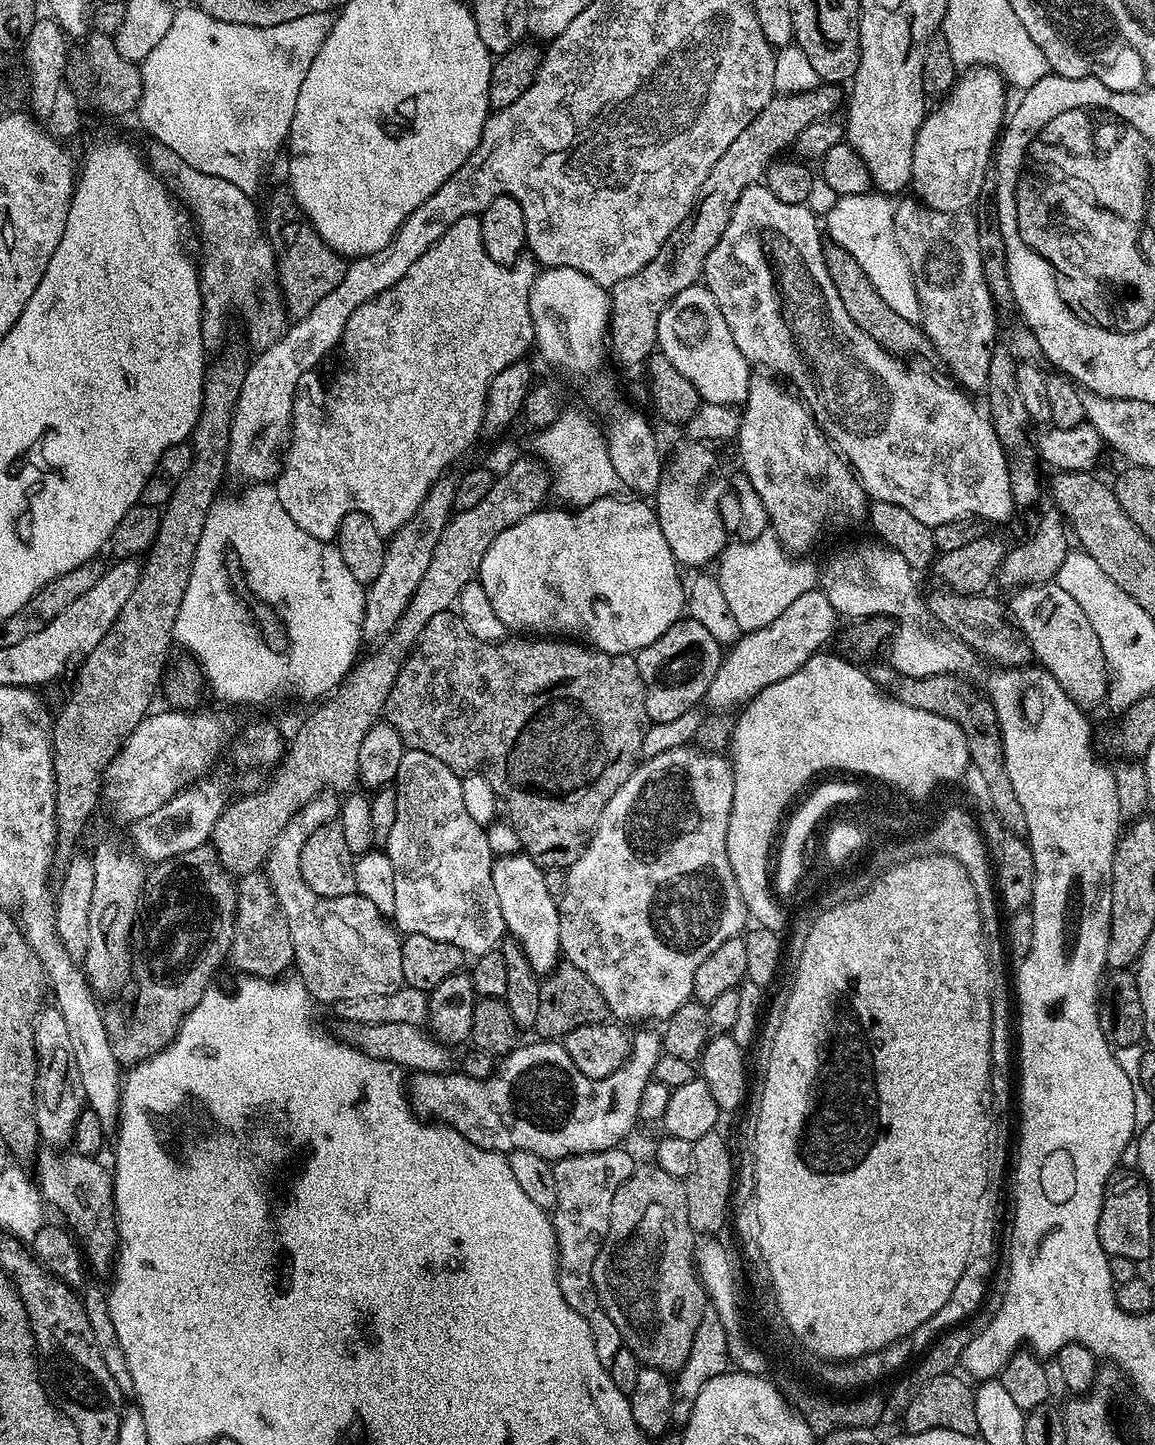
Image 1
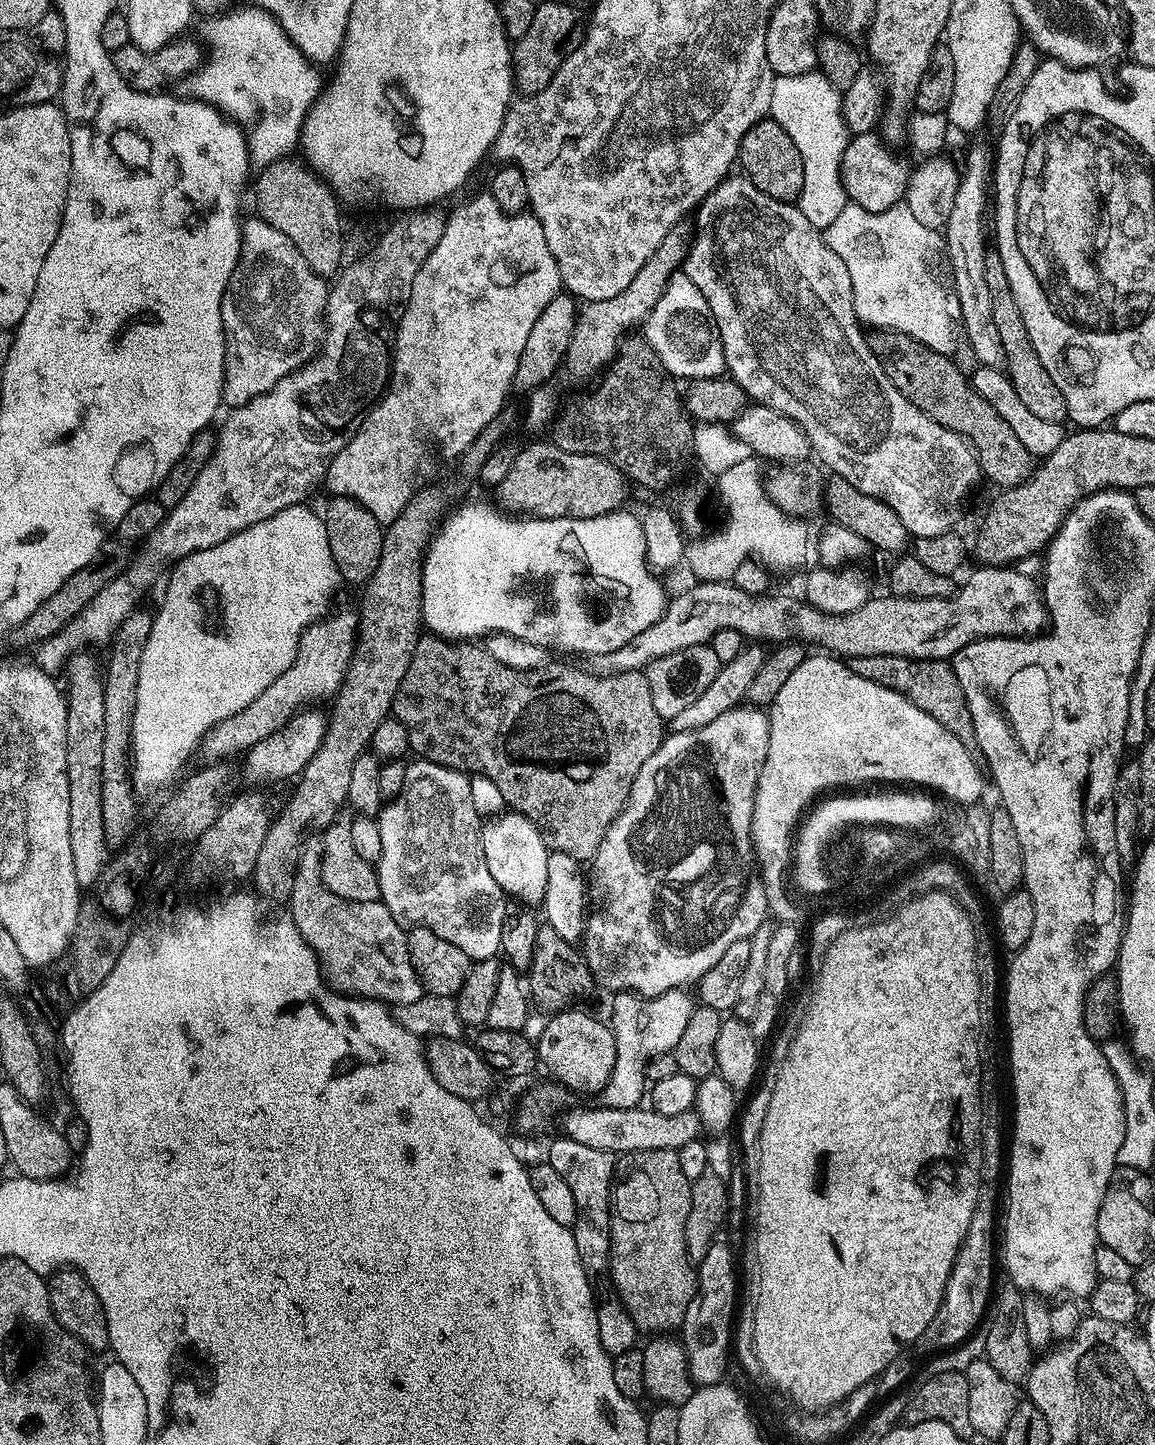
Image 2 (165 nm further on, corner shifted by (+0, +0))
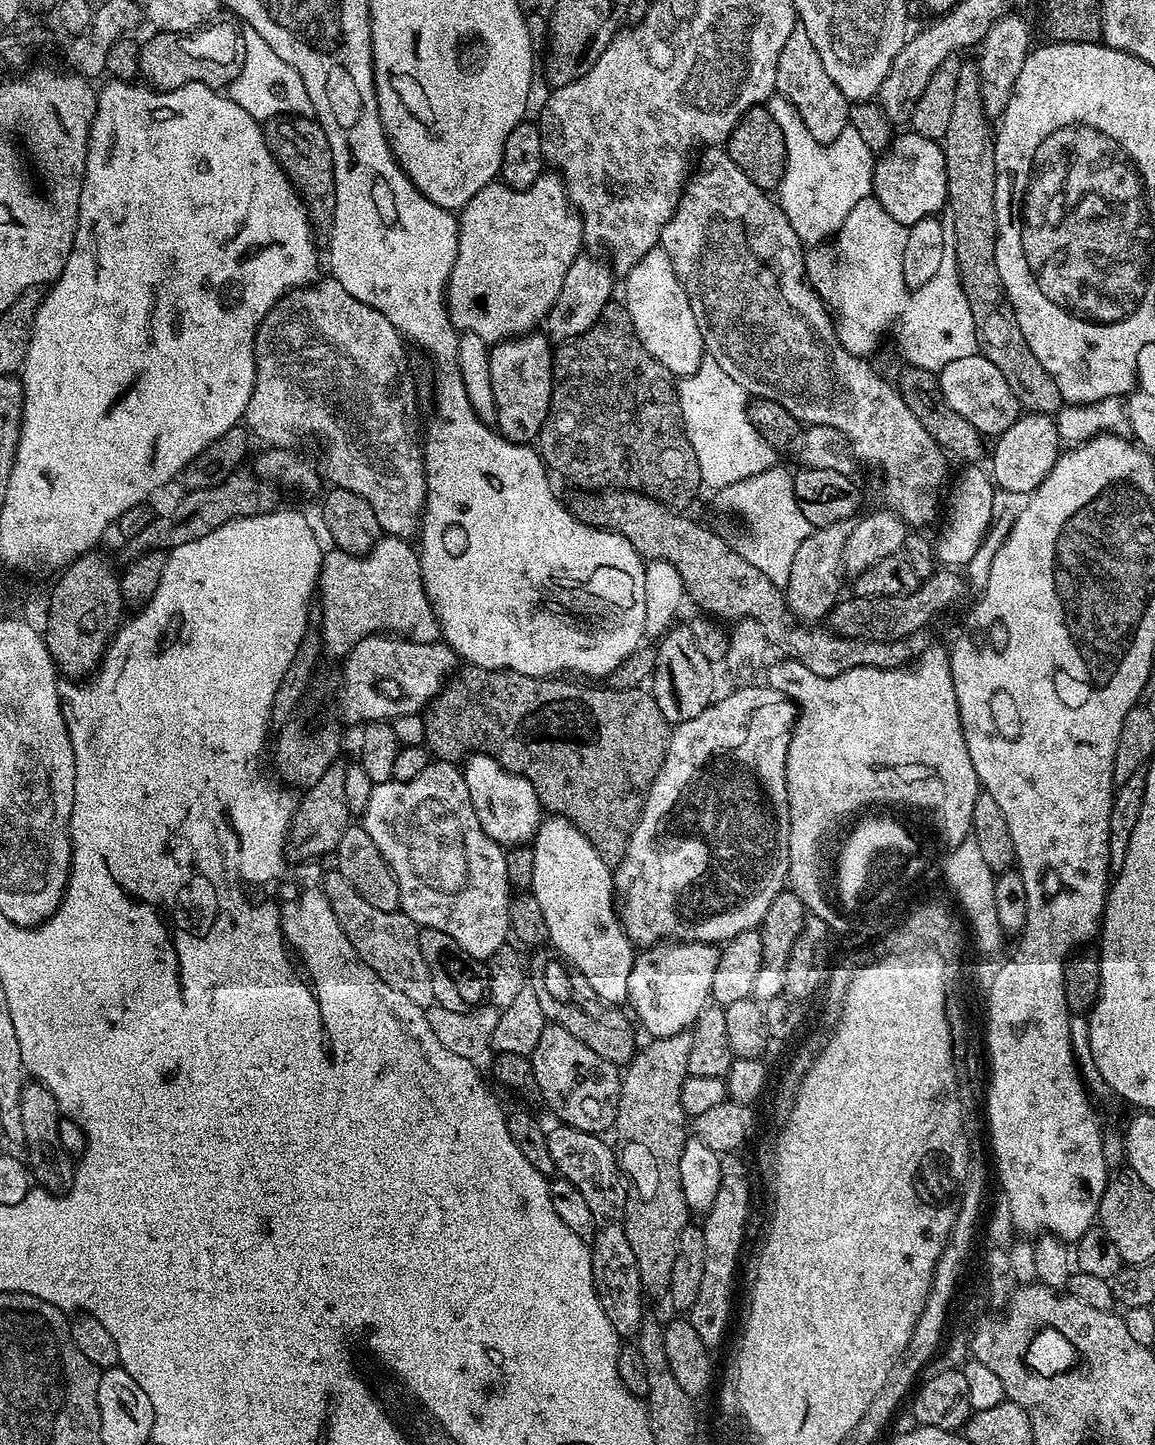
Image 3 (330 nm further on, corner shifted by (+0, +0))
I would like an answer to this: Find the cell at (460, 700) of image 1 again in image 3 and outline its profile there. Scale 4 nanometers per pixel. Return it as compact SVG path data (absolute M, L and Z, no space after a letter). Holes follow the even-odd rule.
M461 667L423 709L424 744L437 761L460 762L469 754L485 752L506 770L526 778L538 794L541 809L564 816L582 830L606 866L614 870L626 854L630 834L640 821L648 791L664 761L670 725L651 691L643 692L643 687L587 688L564 680L505 672L503 668Z

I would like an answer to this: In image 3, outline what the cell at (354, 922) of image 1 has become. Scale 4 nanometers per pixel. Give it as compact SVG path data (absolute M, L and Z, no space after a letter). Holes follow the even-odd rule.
M325 871L322 887L334 918L338 918L342 934L346 934L350 946L354 946L356 957L366 962L366 966L386 982L386 986L402 990L402 994L406 994L406 998L419 1008L427 1010L433 1007L436 1004L434 986L430 983L426 962L422 962L422 950L418 950L418 925L405 912L387 912L370 906L370 902L366 902L366 898L362 898L362 894L358 894L358 890L354 890L354 886L350 886L338 871Z

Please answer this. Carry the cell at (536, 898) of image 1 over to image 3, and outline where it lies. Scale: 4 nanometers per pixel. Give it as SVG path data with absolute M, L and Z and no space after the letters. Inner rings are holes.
M485 752L469 755L463 761L462 771L466 782L466 790L470 790L470 802L474 802L478 822L482 822L482 830L486 830L486 834L501 846L527 845L535 837L542 823L540 799L534 790L534 786L530 786L530 782L526 778L522 778L518 774L506 770L498 762L494 762L494 758L490 758Z

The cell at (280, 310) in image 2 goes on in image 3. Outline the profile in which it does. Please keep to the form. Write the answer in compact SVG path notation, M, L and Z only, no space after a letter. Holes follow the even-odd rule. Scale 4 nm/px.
M331 278L321 279L315 286L294 288L291 292L285 292L268 313L262 318L262 322L256 327L256 345L254 346L254 358L256 359L256 385L250 394L250 402L244 411L244 417L248 423L247 429L253 437L265 440L265 445L272 448L283 448L285 450L293 447L292 443L298 438L306 438L310 432L328 432L328 440L332 444L324 448L319 467L322 469L322 476L329 481L329 485L341 488L342 490L354 490L358 498L366 498L370 502L370 510L374 510L374 518L378 518L378 526L381 533L397 536L399 540L411 541L419 533L424 511L424 480L420 480L420 459L418 450L421 445L412 437L412 418L416 412L416 396L412 393L412 384L400 379L404 376L404 348L405 341L402 339L396 327L390 323L384 315L370 306L360 308L358 298L346 290L338 281ZM300 408L308 408L308 420L296 420L300 416Z

